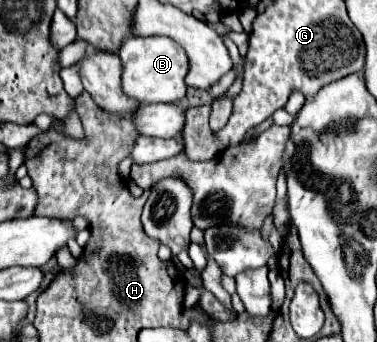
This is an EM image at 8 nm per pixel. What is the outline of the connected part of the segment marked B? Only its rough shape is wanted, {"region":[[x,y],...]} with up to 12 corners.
{"region":[[168,37],[120,47],[122,91],[138,103],[186,95],[188,57]]}

